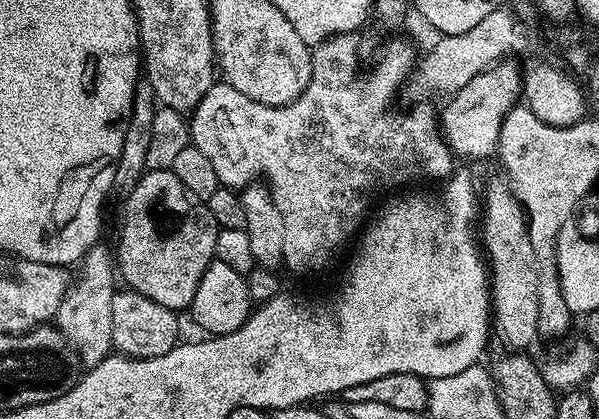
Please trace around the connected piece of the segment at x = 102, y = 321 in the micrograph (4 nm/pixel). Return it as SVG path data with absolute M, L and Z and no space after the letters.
M102 244L92 247L81 260L78 278L71 281L68 292L63 296L54 322L59 331L75 349L83 367L97 365L107 357L113 340L113 298L116 293L114 260Z

